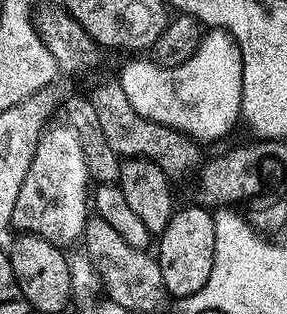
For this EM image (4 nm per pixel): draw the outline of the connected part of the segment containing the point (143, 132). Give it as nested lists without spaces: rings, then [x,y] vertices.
[[[116,81],[102,83],[99,87],[92,88],[91,91],[88,91],[88,98],[92,109],[96,109],[96,118],[100,121],[100,129],[104,132],[104,138],[120,157],[152,161],[156,165],[160,165],[160,169],[171,181],[186,179],[194,170],[195,174],[203,166],[204,158],[202,159],[202,151],[198,148],[201,147],[199,140],[194,139],[191,135],[185,135],[183,131],[177,131],[151,119],[140,117],[140,113],[136,113],[136,109],[132,109],[132,105],[128,105],[128,97],[124,97],[124,89]]]

